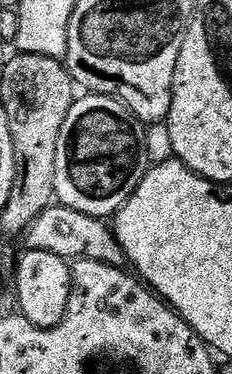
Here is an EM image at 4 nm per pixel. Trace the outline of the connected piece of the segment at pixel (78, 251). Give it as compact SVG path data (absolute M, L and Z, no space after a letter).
M51 206L46 208L26 228L25 247L29 250L44 250L56 254L61 260L95 260L101 264L110 264L113 268L122 268L127 263L126 255L114 237L111 225L105 219L80 214L80 210Z

